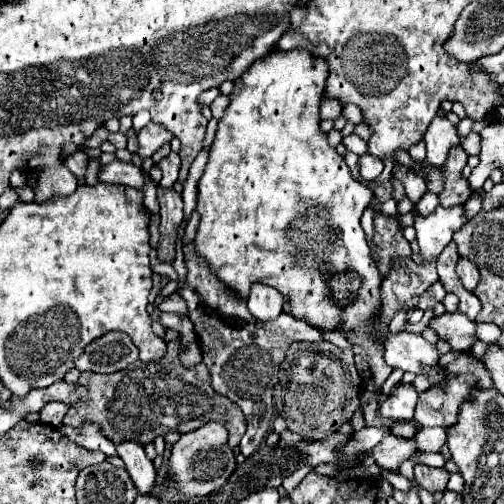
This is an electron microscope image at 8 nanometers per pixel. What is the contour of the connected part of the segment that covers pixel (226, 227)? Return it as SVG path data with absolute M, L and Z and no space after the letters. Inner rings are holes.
M292 48L270 52L234 80L234 90L228 96L230 104L218 122L208 164L198 184L196 210L202 218L194 242L196 252L208 258L212 272L222 282L228 282L232 290L240 290L244 298L248 296L252 282L264 282L282 294L285 313L302 318L316 328L348 330L368 322L380 308L382 278L360 226L360 216L374 192L350 176L344 156L328 144L326 134L320 130L320 102L324 98L326 78L328 64L322 56L310 54L304 48ZM308 210L320 214L320 218L304 218ZM346 268L352 268L362 276L362 288L350 306L336 308L326 278Z

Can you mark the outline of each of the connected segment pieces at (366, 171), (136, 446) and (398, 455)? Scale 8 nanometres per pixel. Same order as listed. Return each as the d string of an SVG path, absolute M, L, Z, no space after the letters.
M372 154L360 156L358 166L360 166L360 176L362 176L364 180L376 180L376 178L382 174L382 170L384 170L382 160L376 158L376 156L372 156Z
M120 442L116 444L116 454L124 460L130 478L134 480L140 494L148 494L156 482L154 464L146 458L140 442Z
M388 438L388 440L382 440L378 446L374 446L374 450L370 450L370 454L374 454L376 464L380 468L386 468L386 470L398 474L400 464L416 454L416 442L414 442L414 438L410 438L410 440Z

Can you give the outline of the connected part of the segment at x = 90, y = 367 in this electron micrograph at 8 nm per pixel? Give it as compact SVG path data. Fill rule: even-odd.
M112 330L90 342L84 348L84 352L76 358L74 368L78 368L80 372L110 374L116 370L124 370L136 360L138 350L132 344L132 340L124 332Z

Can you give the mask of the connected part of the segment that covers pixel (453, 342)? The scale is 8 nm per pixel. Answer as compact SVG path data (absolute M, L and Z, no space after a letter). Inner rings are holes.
M444 312L442 316L434 316L428 322L428 326L442 340L446 340L452 346L452 350L466 350L466 348L472 348L472 344L474 344L476 322L470 322L460 312L454 312L454 314Z

